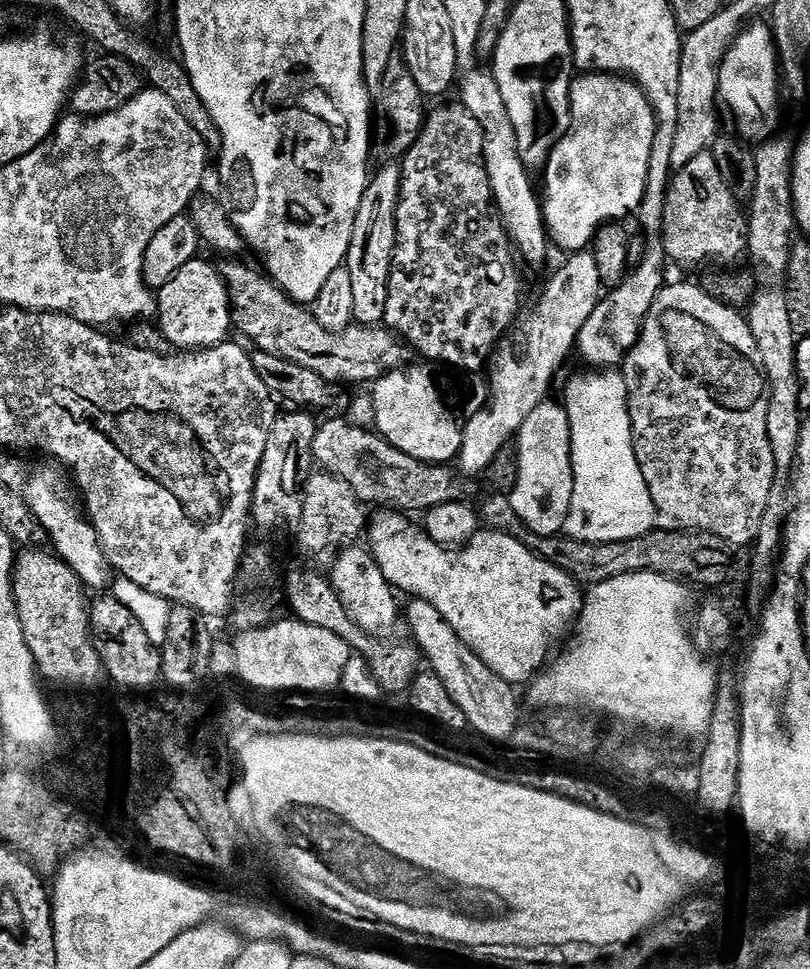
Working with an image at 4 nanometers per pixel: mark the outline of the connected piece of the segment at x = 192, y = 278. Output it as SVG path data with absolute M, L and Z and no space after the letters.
M203 258L191 260L166 284L157 297L157 321L160 332L178 350L193 351L213 348L225 343L232 332L232 308L229 306L228 286L219 269Z

